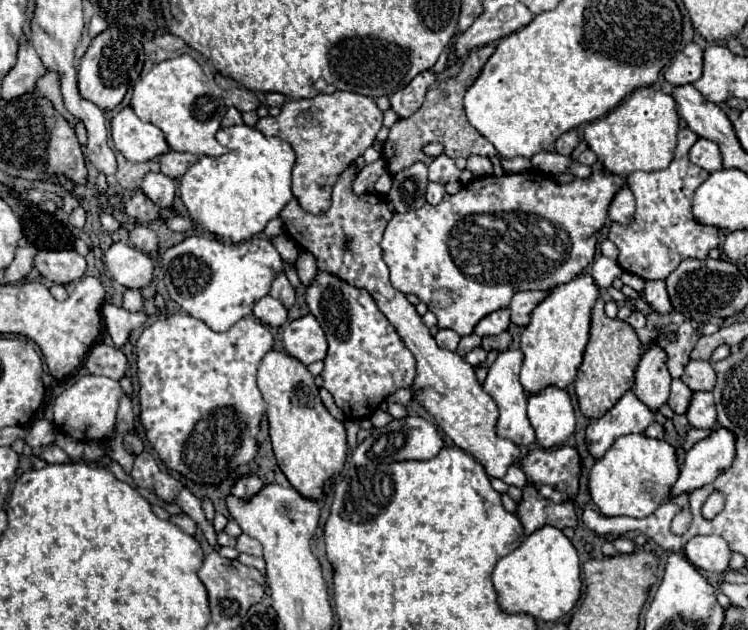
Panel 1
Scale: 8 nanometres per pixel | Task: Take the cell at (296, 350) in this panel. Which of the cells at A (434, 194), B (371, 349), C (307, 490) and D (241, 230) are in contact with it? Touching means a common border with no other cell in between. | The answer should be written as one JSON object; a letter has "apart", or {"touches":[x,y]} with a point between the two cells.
{"A":"apart","B":{"touches":[323,332]},"C":{"touches":[292,355]},"D":"apart"}

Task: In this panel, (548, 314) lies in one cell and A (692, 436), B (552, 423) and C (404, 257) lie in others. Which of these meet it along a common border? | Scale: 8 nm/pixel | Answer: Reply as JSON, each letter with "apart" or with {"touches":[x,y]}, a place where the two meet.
{"A":"apart","B":{"touches":[546,388]},"C":{"touches":[566,282]}}

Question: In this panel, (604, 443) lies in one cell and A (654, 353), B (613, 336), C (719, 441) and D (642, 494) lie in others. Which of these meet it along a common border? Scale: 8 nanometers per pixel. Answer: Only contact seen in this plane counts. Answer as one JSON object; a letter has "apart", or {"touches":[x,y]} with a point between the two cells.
{"A":{"touches":[642,402]},"B":{"touches":[612,406]},"C":"apart","D":{"touches":[616,440]}}

